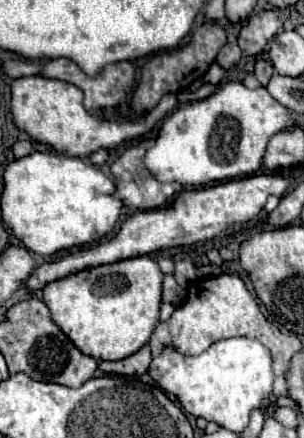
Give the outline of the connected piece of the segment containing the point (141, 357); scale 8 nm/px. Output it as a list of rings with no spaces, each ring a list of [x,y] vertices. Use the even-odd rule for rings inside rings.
[[[142,346],[136,354],[124,358],[124,360],[116,360],[116,362],[100,362],[100,370],[104,370],[106,374],[122,374],[122,376],[142,376],[148,366],[150,366],[150,346]]]

